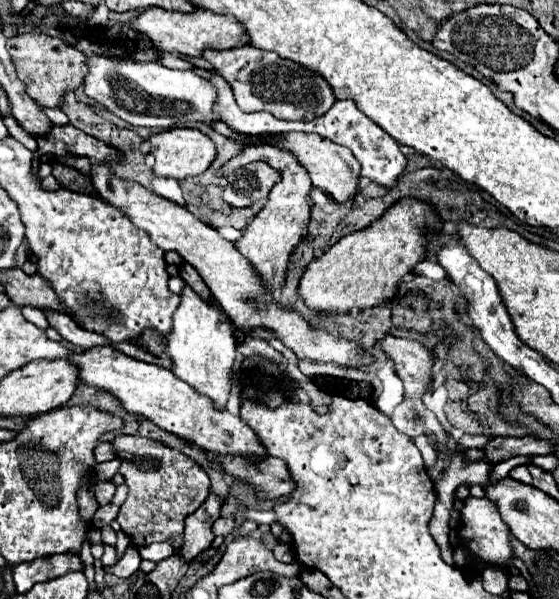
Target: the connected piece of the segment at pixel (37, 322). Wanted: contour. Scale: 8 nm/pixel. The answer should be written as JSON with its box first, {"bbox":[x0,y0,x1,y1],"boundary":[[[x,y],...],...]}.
{"bbox":[22,308,50,330],"boundary":[[[26,308],[26,310],[22,310],[22,314],[24,314],[24,318],[26,318],[28,322],[32,322],[34,326],[38,326],[38,328],[42,328],[42,330],[48,330],[48,328],[50,328],[50,324],[48,324],[48,320],[46,320],[46,314],[44,314],[42,310]]]}

